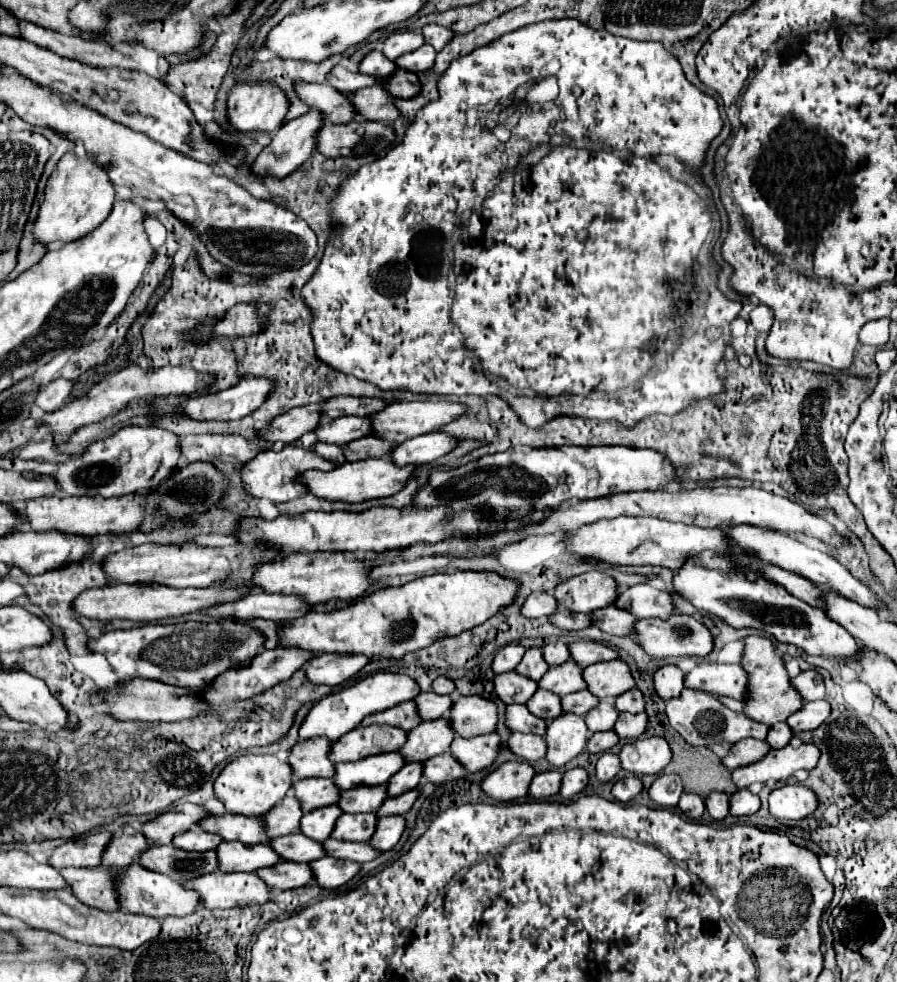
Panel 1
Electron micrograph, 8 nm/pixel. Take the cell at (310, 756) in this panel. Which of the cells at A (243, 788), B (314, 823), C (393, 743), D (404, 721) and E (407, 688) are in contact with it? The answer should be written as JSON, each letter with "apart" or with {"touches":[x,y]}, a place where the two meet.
{"A":{"touches":[291,770]},"B":"apart","C":{"touches":[328,752]},"D":"apart","E":{"touches":[316,737]}}

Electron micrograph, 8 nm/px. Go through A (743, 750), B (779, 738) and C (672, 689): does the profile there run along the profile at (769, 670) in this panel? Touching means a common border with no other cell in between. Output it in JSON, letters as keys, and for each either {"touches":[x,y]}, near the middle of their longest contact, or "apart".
{"A":"apart","B":{"touches":[777,721]},"C":"apart"}

